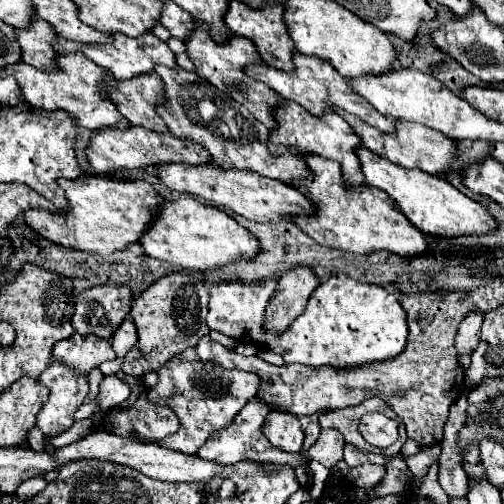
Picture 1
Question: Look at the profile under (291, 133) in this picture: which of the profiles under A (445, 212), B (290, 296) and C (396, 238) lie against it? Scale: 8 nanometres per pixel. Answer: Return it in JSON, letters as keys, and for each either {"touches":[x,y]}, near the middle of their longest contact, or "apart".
{"A":{"touches":[360,164]},"B":"apart","C":{"touches":[339,167]}}

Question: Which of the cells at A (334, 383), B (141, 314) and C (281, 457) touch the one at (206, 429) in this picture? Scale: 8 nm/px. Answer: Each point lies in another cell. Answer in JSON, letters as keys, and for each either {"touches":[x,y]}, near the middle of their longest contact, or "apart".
{"A":{"touches":[230,369]},"B":{"touches":[175,355]},"C":{"touches":[225,428]}}

